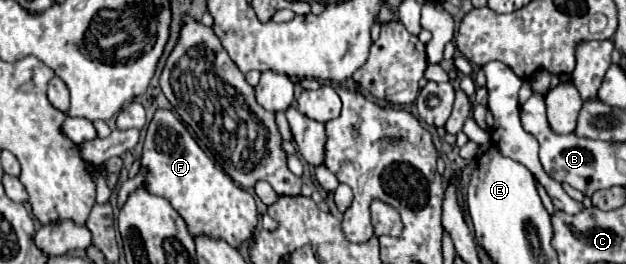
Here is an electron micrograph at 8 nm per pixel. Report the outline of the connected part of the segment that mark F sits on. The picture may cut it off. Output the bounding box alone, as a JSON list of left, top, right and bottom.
[142,110,258,246]

